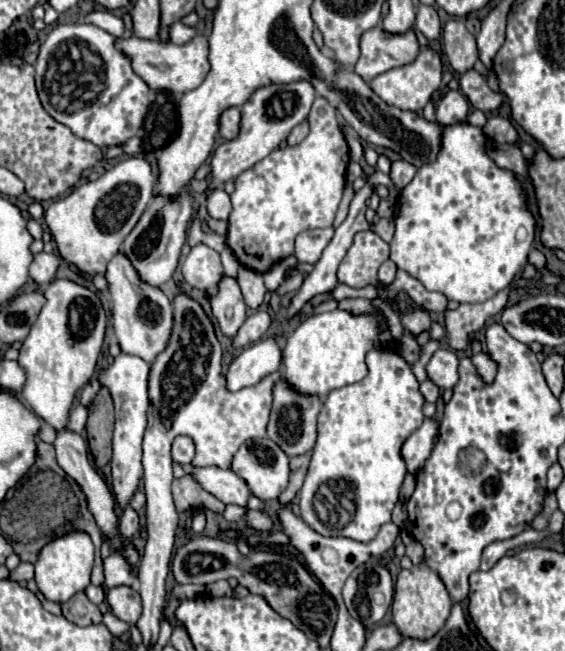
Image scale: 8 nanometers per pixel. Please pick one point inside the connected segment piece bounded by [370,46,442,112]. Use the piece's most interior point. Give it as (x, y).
(409, 87)

